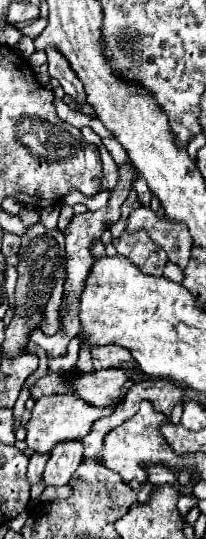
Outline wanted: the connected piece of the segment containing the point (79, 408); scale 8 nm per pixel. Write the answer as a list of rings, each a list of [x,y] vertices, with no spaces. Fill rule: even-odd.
[[[127,380],[121,388],[121,396],[115,398],[115,402],[107,408],[95,408],[95,406],[87,406],[87,402],[79,402],[79,398],[71,398],[67,394],[57,394],[57,396],[45,396],[41,400],[35,402],[35,408],[31,412],[31,420],[27,424],[27,446],[37,450],[37,452],[49,452],[51,446],[55,446],[57,442],[65,442],[71,438],[83,438],[91,432],[91,426],[95,420],[109,416],[115,406],[125,398],[125,394],[129,392],[129,388],[133,386],[133,380]]]

